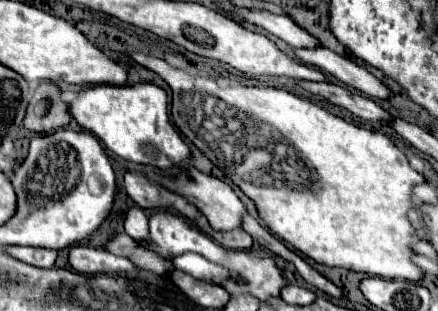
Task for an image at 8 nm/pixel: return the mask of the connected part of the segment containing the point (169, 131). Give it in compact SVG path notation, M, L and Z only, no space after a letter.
M153 83L137 85L97 85L79 95L77 101L69 107L73 119L95 133L107 149L115 155L143 165L153 165L163 171L179 169L185 161L191 159L191 149L183 141L181 133L169 119L167 111L167 93Z

